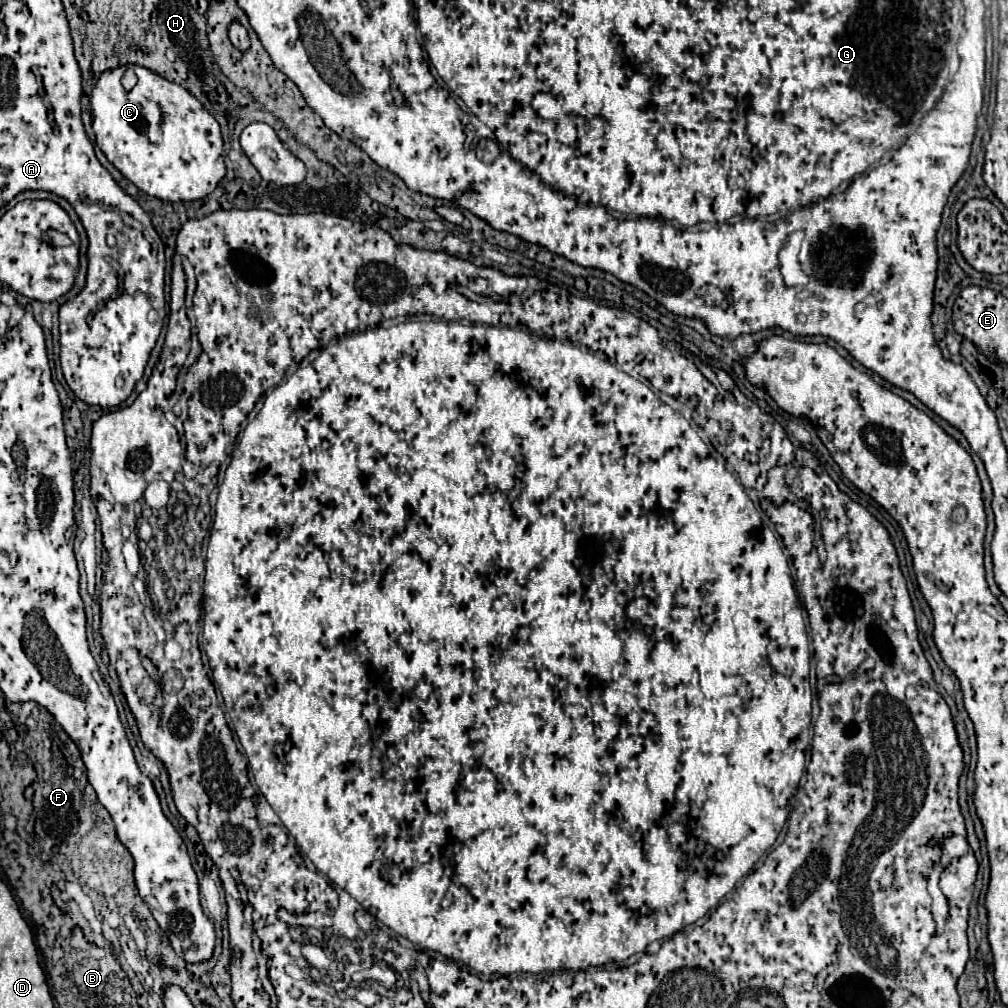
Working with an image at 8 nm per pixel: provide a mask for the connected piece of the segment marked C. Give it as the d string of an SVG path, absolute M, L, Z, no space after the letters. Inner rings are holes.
M119 66L109 72L103 72L91 92L91 116L95 142L107 160L139 190L149 196L181 202L181 200L199 200L215 190L217 182L225 176L223 162L223 138L217 120L205 110L205 106L191 96L183 86L165 80L157 72L151 72L143 66ZM127 68L133 68L137 74L137 86L125 90L121 78Z

